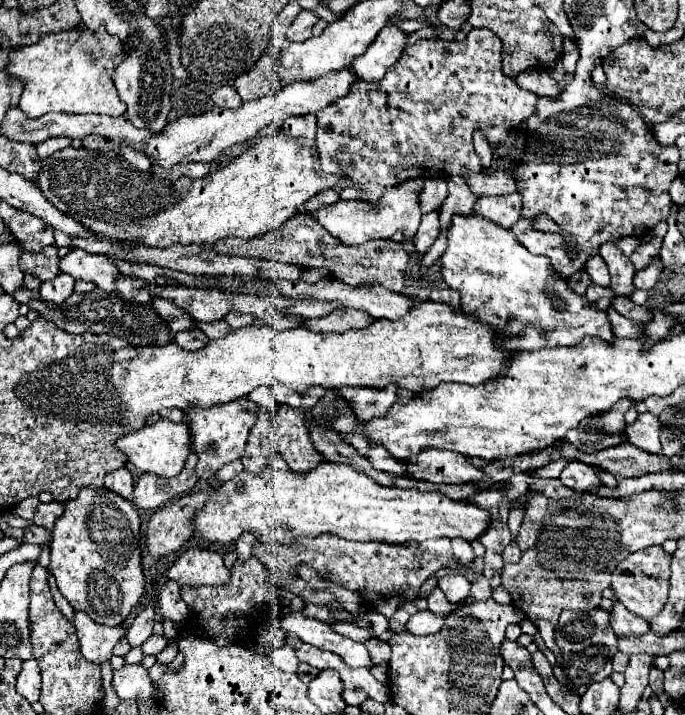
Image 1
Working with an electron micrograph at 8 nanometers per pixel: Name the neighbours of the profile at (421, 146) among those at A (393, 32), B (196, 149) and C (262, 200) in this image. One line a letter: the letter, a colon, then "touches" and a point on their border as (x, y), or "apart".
A: touches (385, 72)
B: touches (337, 98)
C: touches (318, 154)

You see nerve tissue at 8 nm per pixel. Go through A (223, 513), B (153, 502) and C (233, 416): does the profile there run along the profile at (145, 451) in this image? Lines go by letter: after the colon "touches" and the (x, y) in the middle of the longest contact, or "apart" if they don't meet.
A: apart
B: touches (173, 476)
C: touches (190, 433)

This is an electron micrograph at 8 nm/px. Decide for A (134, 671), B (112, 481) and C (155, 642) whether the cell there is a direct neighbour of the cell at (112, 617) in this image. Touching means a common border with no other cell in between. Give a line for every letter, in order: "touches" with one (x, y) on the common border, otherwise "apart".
A: apart
B: touches (116, 493)
C: apart

